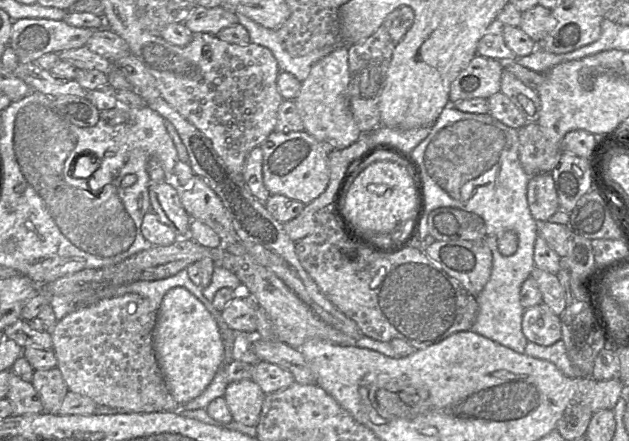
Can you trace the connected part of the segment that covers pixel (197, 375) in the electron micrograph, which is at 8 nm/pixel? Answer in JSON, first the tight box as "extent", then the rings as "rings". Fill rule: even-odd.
{"extent":[153,287,224,405],"rings":[[[184,287],[165,294],[153,330],[153,348],[166,388],[179,405],[201,395],[223,364],[224,345],[216,320]]]}

